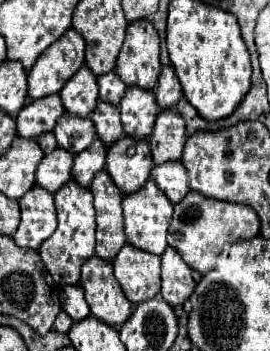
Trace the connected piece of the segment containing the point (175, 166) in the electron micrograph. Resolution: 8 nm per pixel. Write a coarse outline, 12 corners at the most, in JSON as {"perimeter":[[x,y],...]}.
{"perimeter":[[179,161],[155,165],[151,179],[171,203],[189,191]]}

